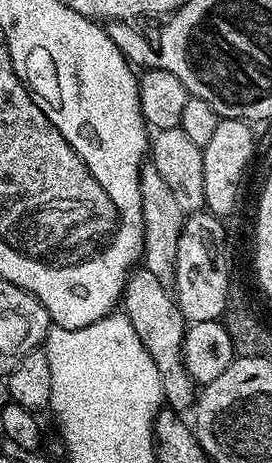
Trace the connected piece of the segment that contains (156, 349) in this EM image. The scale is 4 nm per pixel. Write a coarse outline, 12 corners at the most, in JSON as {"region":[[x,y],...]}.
{"region":[[145,268],[120,306],[160,372],[163,403],[189,411],[188,323],[167,283]]}

